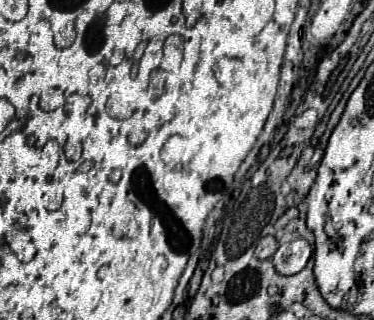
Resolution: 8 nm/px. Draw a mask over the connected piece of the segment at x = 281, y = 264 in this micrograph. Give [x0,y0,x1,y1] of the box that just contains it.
[273,238,311,274]

